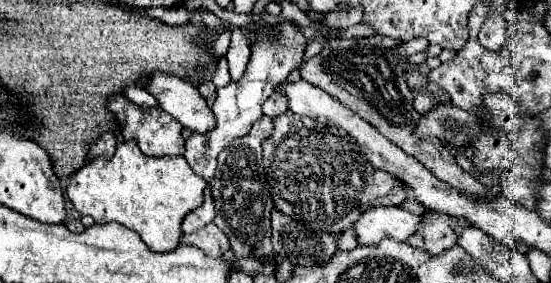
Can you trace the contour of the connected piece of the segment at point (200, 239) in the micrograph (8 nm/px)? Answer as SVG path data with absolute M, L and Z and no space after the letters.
M208 223L202 231L196 231L192 235L182 235L180 243L188 243L188 245L196 245L200 247L206 255L212 257L222 257L226 251L230 251L230 243L228 237L220 231L220 227L216 227L214 223Z

